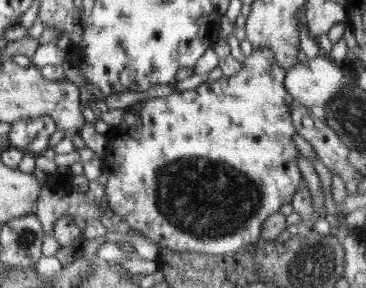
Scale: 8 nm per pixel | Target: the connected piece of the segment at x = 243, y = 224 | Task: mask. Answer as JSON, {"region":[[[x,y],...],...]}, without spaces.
{"region":[[[262,47],[243,60],[241,71],[234,76],[223,76],[212,83],[206,81],[194,90],[176,90],[165,97],[140,99],[138,103],[126,108],[121,123],[111,127],[106,134],[106,153],[102,157],[102,169],[108,174],[108,181],[100,188],[99,193],[108,196],[111,210],[119,215],[121,220],[128,222],[133,230],[150,239],[161,251],[197,252],[206,256],[218,256],[238,253],[238,250],[256,243],[260,238],[263,222],[271,214],[278,212],[283,204],[291,202],[303,179],[297,159],[300,154],[293,142],[296,129],[291,119],[291,110],[295,102],[284,86],[285,73],[286,71],[274,62],[269,50]]]}

